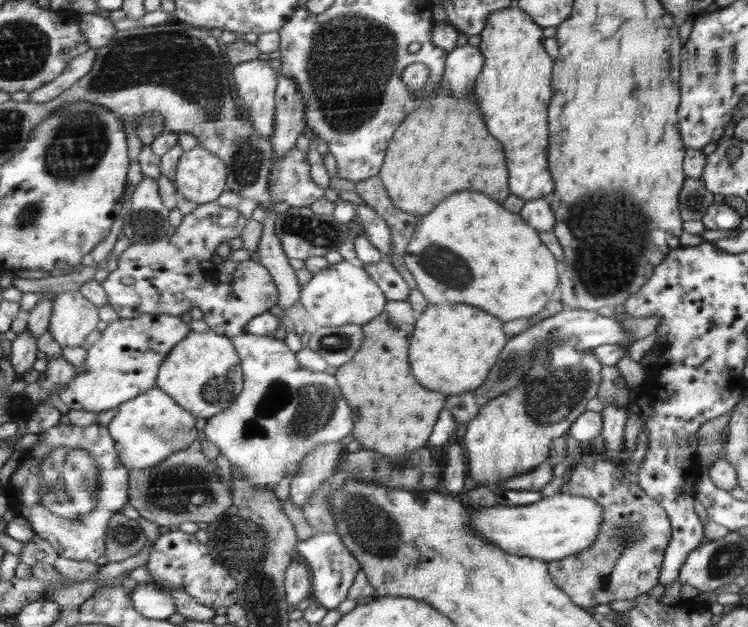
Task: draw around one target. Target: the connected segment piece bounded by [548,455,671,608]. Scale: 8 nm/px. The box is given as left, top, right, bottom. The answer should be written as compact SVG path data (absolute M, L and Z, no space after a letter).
M585 456L582 460L573 463L566 478L566 482L560 486L560 493L592 497L596 503L602 504L604 516L602 516L602 525L597 540L592 547L574 554L574 556L566 556L566 559L548 562L550 575L553 575L553 580L557 585L572 598L573 603L579 604L583 608L610 604L614 600L633 600L638 595L652 590L654 586L658 586L662 560L665 560L664 550L670 542L671 523L662 504L658 500L654 500L638 484L631 483L623 477L622 472L618 469L618 461L605 456Z

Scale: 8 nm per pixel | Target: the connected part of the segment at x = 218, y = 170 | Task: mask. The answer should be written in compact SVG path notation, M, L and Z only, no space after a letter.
M199 144L180 159L176 187L198 205L216 202L228 187L228 169L221 156Z

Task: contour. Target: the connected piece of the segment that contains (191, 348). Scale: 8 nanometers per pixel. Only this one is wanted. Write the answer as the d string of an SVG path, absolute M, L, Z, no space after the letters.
M192 330L189 338L174 348L171 356L162 365L157 386L165 389L181 404L198 417L207 420L225 411L240 394L244 386L244 374L240 359L232 341L212 330Z

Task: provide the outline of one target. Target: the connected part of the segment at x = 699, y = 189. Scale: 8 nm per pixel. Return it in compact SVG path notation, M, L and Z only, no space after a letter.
M700 179L686 180L679 198L682 220L702 221L704 214L715 204L713 195Z

